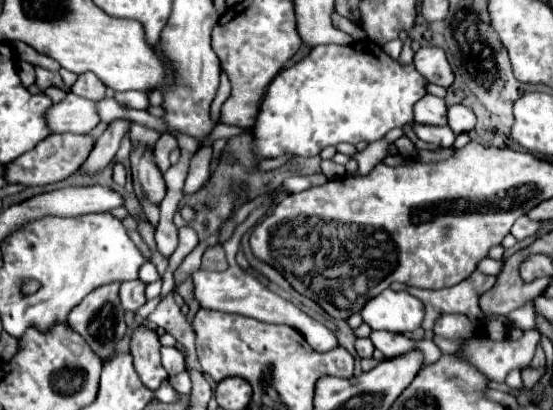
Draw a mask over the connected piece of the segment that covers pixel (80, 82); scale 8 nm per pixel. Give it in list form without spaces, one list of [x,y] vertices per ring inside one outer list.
[[[83,73],[79,75],[79,79],[75,81],[75,85],[71,87],[71,91],[79,97],[85,97],[89,101],[101,101],[105,97],[105,85],[97,79],[97,75],[93,73]]]

